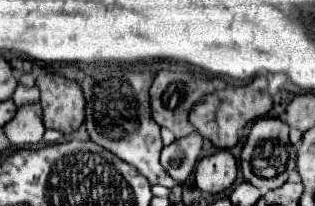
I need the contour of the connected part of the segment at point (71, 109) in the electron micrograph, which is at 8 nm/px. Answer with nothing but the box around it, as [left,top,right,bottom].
[36,74,84,134]

